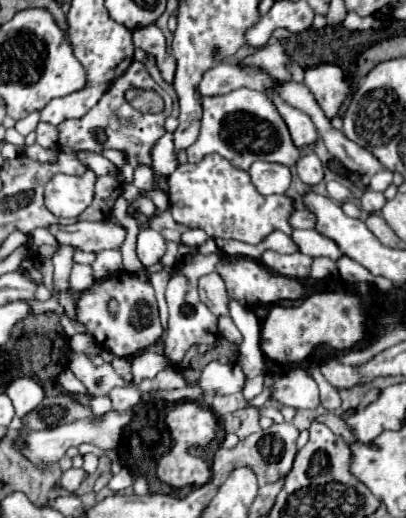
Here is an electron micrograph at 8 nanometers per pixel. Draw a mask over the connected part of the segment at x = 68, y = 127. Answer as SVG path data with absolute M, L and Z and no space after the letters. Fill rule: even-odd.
M132 61L130 67L104 91L104 95L100 97L100 101L80 119L68 119L64 123L58 125L58 131L60 131L60 141L58 141L58 147L60 151L66 151L66 153L74 153L78 149L90 149L90 151L98 151L102 153L102 149L110 147L110 149L120 149L120 151L126 151L130 163L134 167L138 165L148 165L152 167L152 149L156 145L156 141L166 133L164 129L164 121L166 117L170 117L172 113L172 99L168 97L166 91L162 91L154 79L148 75L144 63L140 61ZM130 87L136 87L136 89L154 89L156 93L162 95L166 107L160 115L148 115L148 113L140 113L136 111L126 99L124 99L124 91L130 89ZM98 131L106 131L106 139L104 141L98 141L96 133Z

